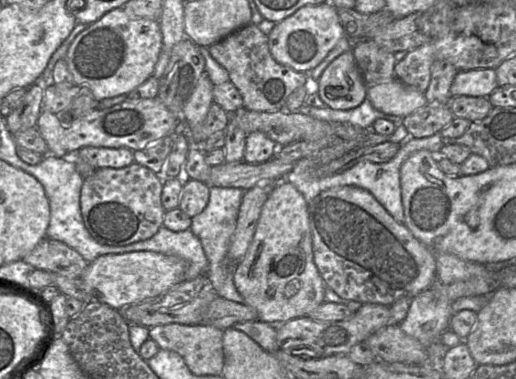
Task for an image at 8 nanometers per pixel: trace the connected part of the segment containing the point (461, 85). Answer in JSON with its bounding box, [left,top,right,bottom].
[451,68,499,97]

